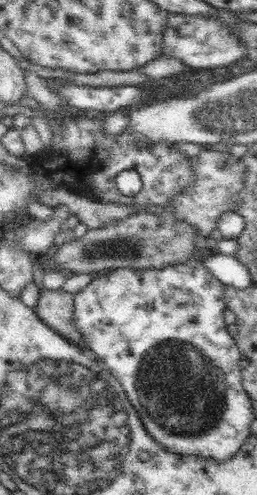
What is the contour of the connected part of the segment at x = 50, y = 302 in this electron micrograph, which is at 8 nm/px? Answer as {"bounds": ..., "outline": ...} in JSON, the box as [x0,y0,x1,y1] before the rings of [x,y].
{"bounds":[36,290,83,344],"outline":[[[44,290],[36,307],[37,314],[45,323],[54,328],[58,334],[72,340],[74,344],[83,342],[79,334],[74,330],[72,322],[73,295],[61,290]]]}

